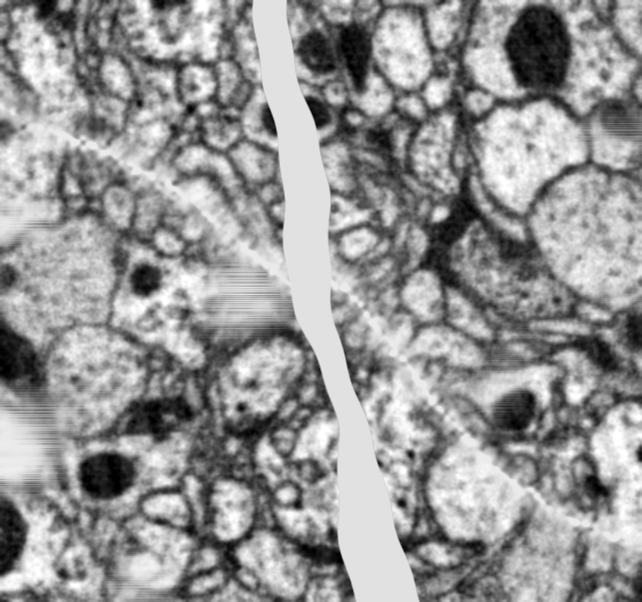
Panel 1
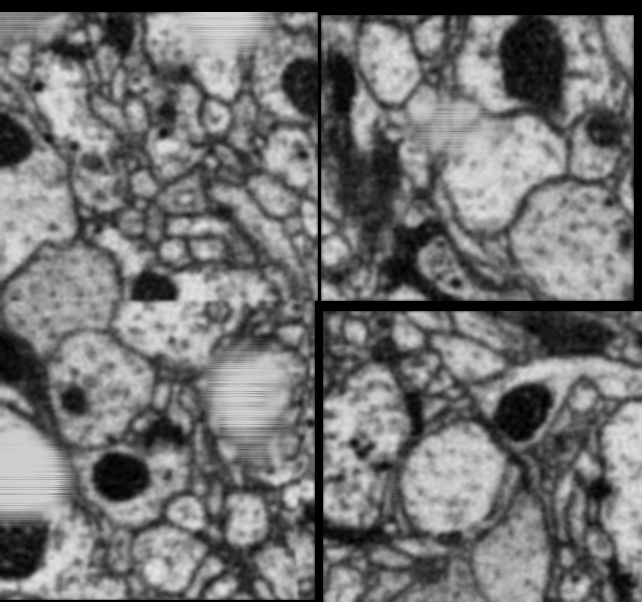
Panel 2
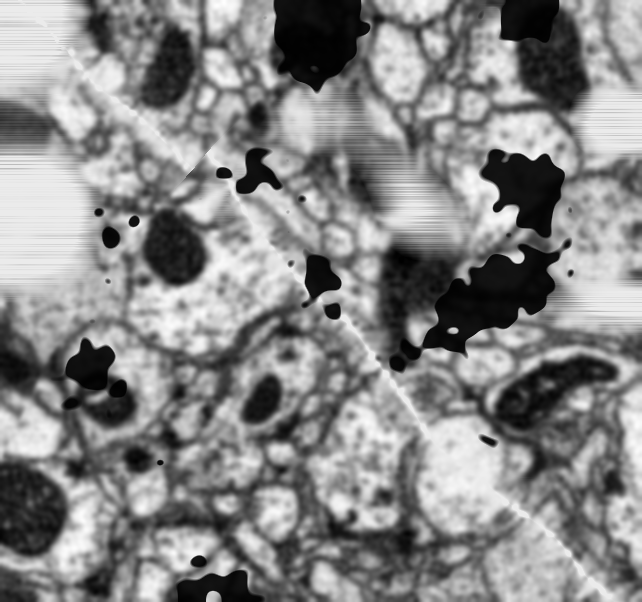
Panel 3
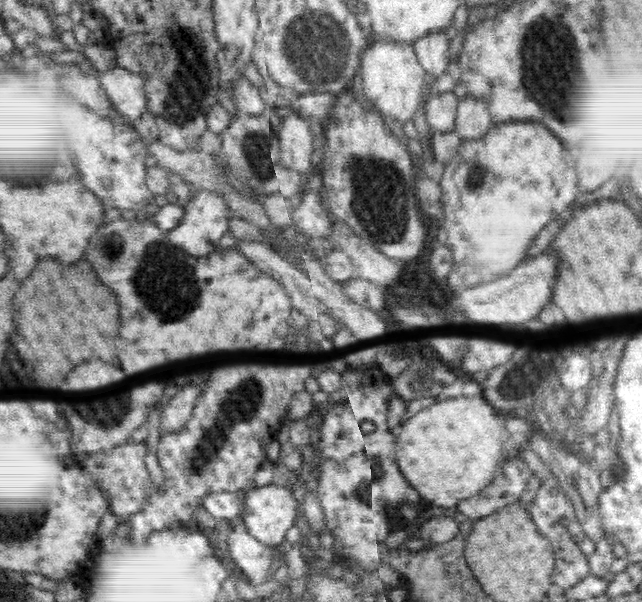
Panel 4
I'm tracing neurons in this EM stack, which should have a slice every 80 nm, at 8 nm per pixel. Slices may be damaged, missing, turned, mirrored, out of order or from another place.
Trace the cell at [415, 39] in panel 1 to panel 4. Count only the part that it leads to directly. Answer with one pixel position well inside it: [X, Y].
[392, 82]

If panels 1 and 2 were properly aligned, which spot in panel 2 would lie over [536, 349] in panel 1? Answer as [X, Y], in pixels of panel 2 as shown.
[539, 350]

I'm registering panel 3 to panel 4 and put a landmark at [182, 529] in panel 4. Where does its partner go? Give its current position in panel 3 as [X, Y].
[194, 527]

